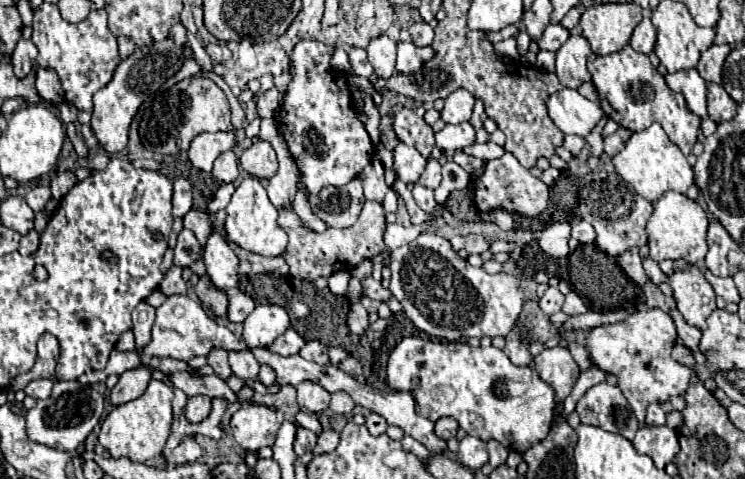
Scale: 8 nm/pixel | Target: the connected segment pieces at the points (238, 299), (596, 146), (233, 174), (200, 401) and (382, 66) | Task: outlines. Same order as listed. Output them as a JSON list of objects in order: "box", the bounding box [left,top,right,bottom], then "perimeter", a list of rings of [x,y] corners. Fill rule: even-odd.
[{"box":[227,290,255,322],"perimeter":[[[241,290],[229,292],[229,314],[227,314],[227,318],[231,322],[243,322],[251,314],[253,308],[255,308],[255,300],[249,294],[245,294]]]},{"box":[587,118,607,156],"perimeter":[[[601,118],[601,122],[587,134],[587,142],[591,144],[591,150],[593,150],[593,156],[601,156],[603,154],[603,136],[601,136],[601,132],[603,132],[603,128],[605,128],[605,124],[607,124],[607,118]]]},{"box":[213,150,239,182],"perimeter":[[[231,150],[219,154],[219,158],[213,164],[213,176],[219,182],[235,182],[235,178],[239,176],[239,168],[237,168],[237,156]]]},{"box":[185,396,211,424],"perimeter":[[[193,396],[187,398],[187,406],[185,406],[185,418],[189,418],[189,422],[199,424],[203,422],[211,412],[211,398],[209,396]]]},{"box":[367,34,397,78],"perimeter":[[[387,34],[373,38],[367,46],[367,54],[369,54],[369,62],[375,70],[375,76],[389,78],[395,72],[395,58],[397,58],[395,42]]]}]

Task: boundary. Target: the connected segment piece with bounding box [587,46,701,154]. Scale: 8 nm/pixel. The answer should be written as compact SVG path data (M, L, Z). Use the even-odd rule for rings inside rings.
M625 46L623 50L609 56L593 56L587 68L593 76L601 108L607 114L607 118L615 120L621 128L627 128L631 132L645 130L653 122L659 122L667 132L669 140L683 154L691 152L693 144L697 142L701 118L697 118L697 114L693 114L685 106L685 98L681 98L681 94L669 90L663 76L657 74L657 70L651 66L645 54L639 54L631 46Z

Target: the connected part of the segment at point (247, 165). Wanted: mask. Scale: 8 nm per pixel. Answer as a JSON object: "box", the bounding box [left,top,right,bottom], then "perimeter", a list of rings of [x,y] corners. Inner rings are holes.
{"box":[239,140,277,178],"perimeter":[[[265,140],[253,142],[253,146],[243,152],[239,162],[243,170],[247,170],[255,178],[271,178],[277,172],[277,154]]]}

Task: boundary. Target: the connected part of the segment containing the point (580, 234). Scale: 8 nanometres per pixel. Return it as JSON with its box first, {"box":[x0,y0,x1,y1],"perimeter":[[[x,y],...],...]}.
{"box":[571,220,595,244],"perimeter":[[[579,220],[579,222],[571,224],[571,236],[575,240],[579,240],[581,244],[591,244],[595,240],[595,230],[593,230],[593,226],[589,222]]]}

